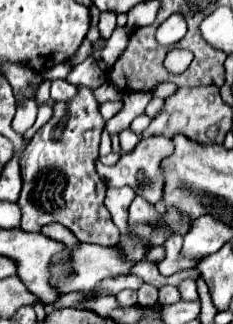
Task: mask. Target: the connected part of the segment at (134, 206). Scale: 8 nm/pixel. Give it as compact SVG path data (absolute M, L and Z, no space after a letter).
M140 196L134 198L134 202L130 204L128 224L136 224L136 222L154 222L154 224L158 224L160 220L162 220L162 216L156 212L156 208L152 204L146 204L146 200L140 200Z

